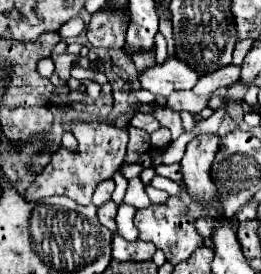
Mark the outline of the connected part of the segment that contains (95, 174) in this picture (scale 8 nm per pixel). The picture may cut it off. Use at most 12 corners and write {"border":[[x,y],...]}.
{"border":[[71,121],[77,151],[57,149],[25,201],[89,205],[125,157],[127,129]]}

